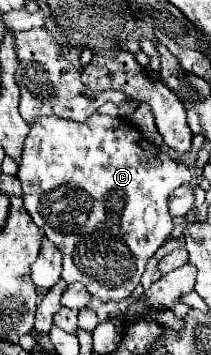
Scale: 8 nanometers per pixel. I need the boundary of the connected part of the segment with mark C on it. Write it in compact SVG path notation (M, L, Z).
M98 113L82 123L56 115L36 117L24 139L22 163L16 175L22 181L24 207L34 223L46 233L46 239L50 239L64 255L62 279L68 283L80 281L102 301L124 299L136 289L148 259L172 231L172 217L168 213L172 191L192 179L192 173L184 163L152 145L134 125L120 117Z

